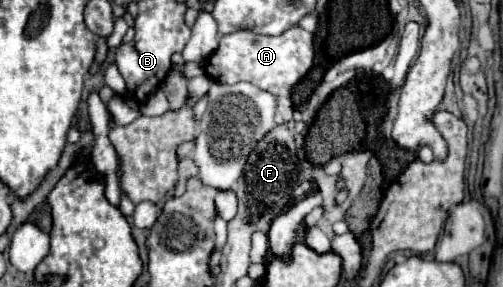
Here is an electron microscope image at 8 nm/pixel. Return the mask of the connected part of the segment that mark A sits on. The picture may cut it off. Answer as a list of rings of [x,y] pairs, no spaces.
[[[294,26],[280,36],[260,36],[250,30],[238,30],[238,32],[232,32],[232,34],[226,34],[220,38],[220,46],[216,48],[216,52],[210,54],[208,60],[204,60],[204,70],[212,80],[216,80],[220,84],[236,84],[236,82],[246,80],[274,96],[288,96],[291,94],[294,84],[297,84],[313,67],[314,57],[313,34],[306,32],[300,26]]]

